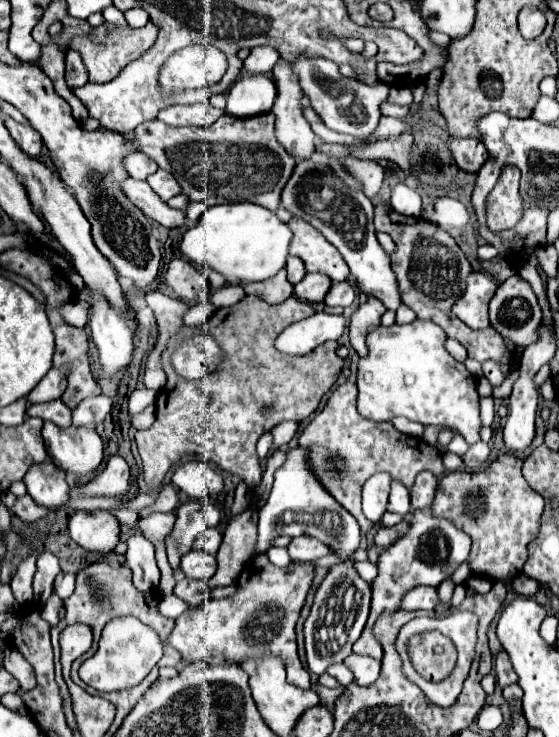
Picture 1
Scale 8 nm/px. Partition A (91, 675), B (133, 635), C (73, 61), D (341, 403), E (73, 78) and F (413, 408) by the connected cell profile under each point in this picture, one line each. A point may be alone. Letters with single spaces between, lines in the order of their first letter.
A B
C E
D
F

